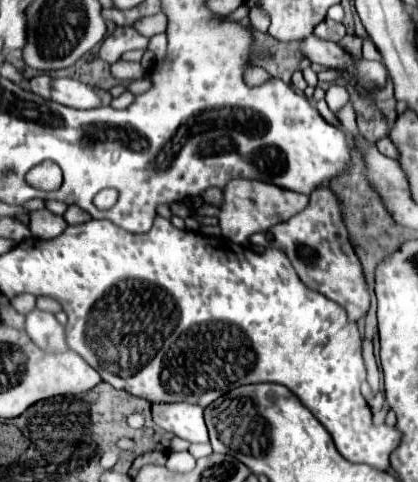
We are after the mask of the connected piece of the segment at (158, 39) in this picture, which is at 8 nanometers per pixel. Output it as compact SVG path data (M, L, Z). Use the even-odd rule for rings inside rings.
M160 33L160 35L150 37L148 49L150 49L158 59L162 59L162 57L164 57L164 53L166 53L166 35L164 35L164 33Z

